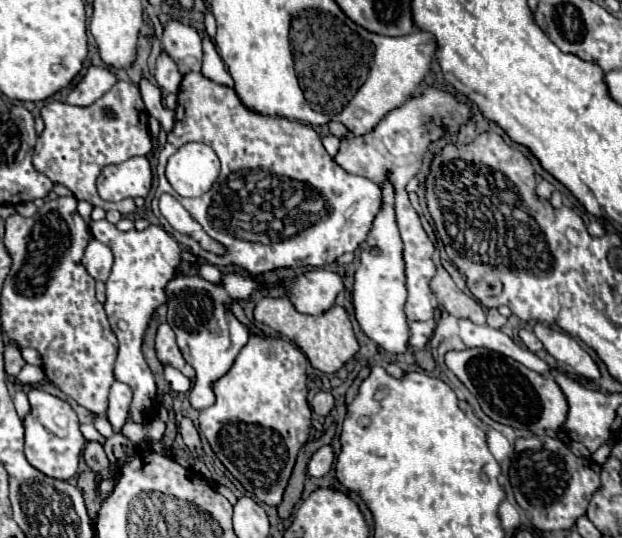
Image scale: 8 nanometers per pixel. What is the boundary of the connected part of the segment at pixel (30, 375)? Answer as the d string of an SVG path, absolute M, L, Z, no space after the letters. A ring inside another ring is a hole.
M26 364L26 366L22 368L22 372L18 374L18 380L24 382L24 384L38 384L38 382L44 380L44 372L42 372L40 366L30 366L30 364Z

